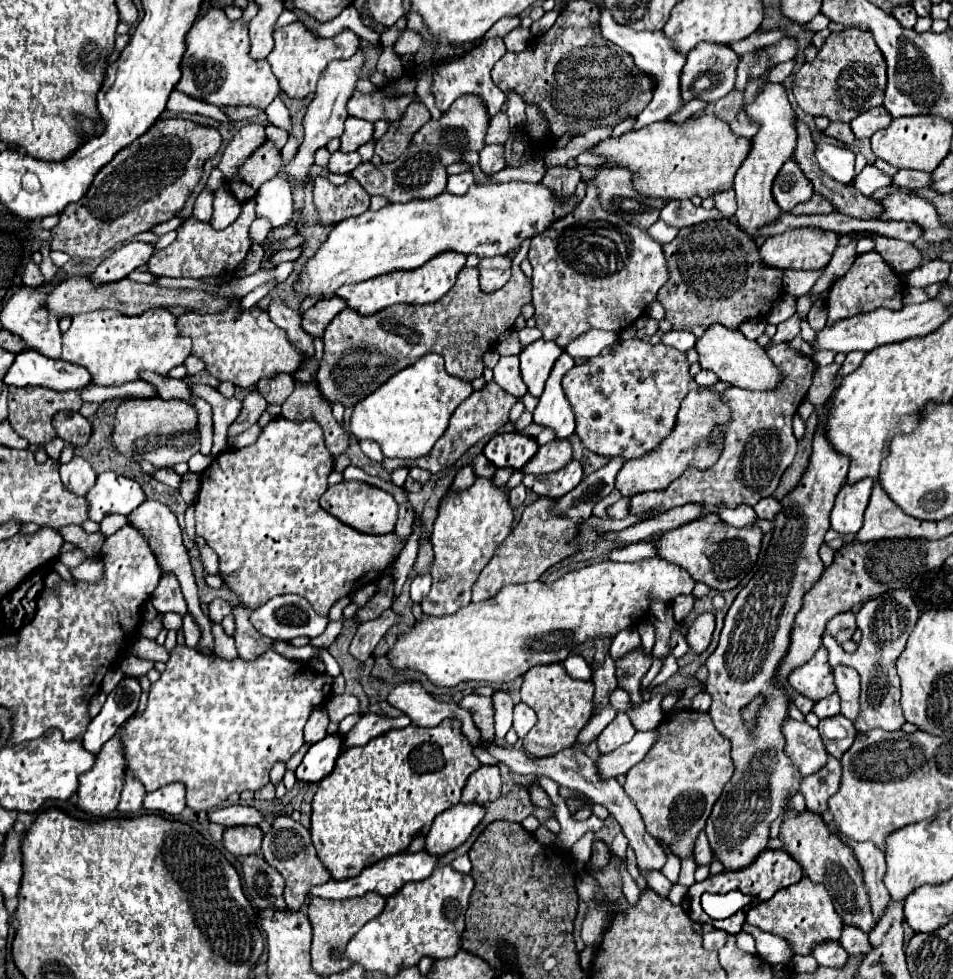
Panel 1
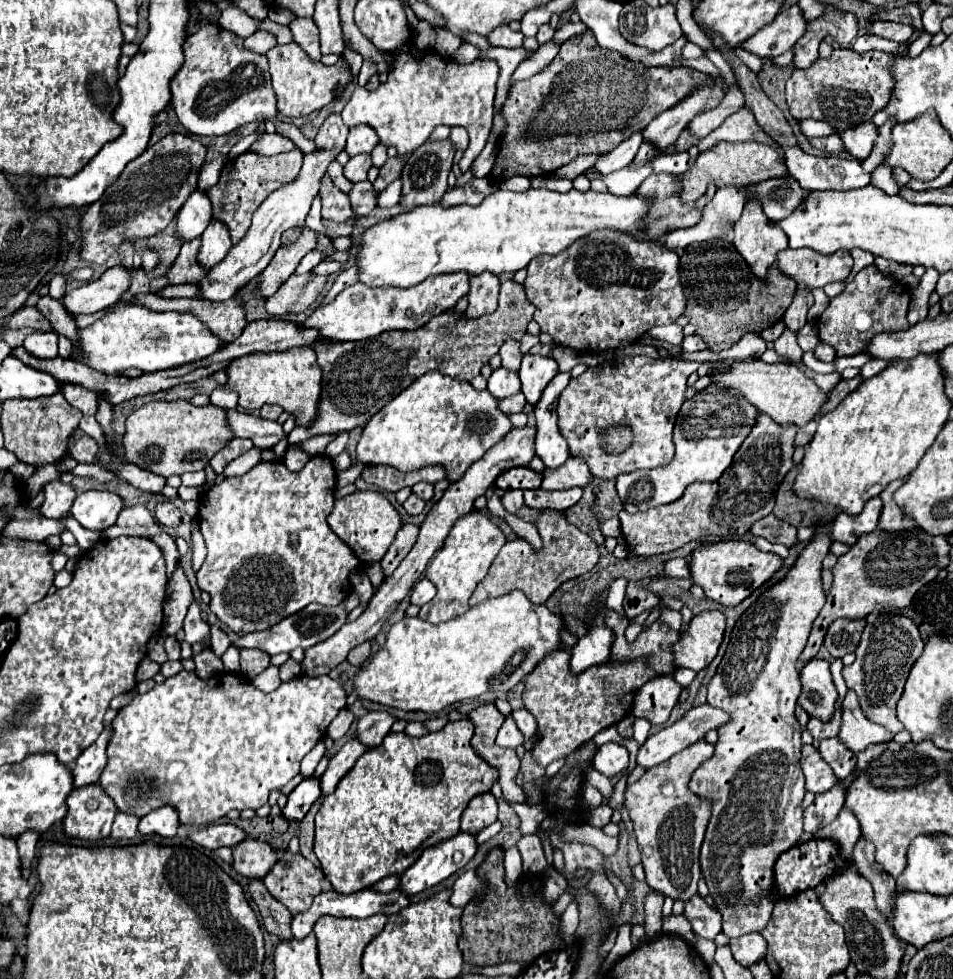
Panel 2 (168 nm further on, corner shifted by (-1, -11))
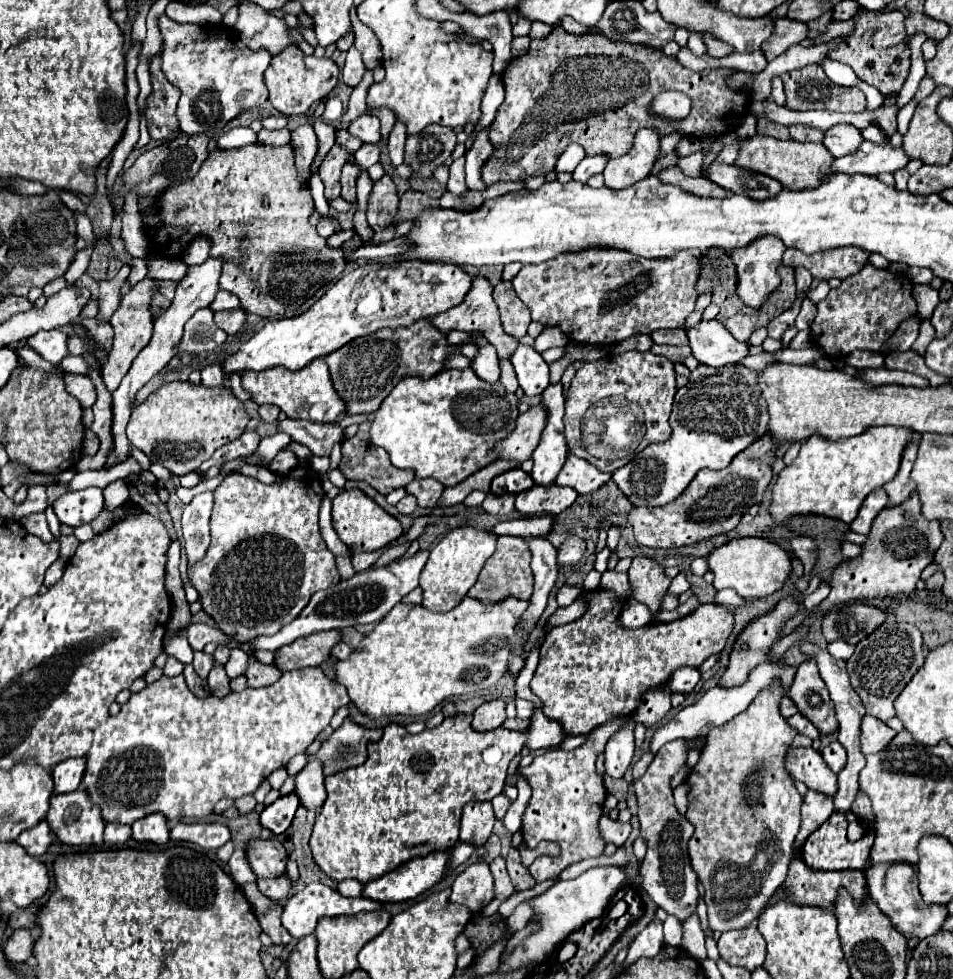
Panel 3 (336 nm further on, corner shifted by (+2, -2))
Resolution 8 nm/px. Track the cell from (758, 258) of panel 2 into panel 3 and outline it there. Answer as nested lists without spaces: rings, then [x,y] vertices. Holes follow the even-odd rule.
[[[760,236],[744,248],[732,252],[738,270],[738,296],[752,308],[758,308],[772,290],[776,290],[780,278],[776,268],[780,266],[786,246],[778,236]]]

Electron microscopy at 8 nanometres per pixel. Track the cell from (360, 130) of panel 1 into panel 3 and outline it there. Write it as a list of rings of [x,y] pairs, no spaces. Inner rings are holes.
[[[362,114],[354,122],[350,122],[348,132],[354,134],[356,138],[360,138],[362,142],[376,144],[376,142],[380,142],[380,120],[372,114]]]

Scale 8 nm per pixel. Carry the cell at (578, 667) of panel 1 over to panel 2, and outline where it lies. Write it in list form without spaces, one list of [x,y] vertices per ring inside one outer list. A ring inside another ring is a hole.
[[[593,627],[589,629],[573,647],[571,655],[571,671],[583,673],[593,663],[607,663],[613,645],[613,631],[609,627]]]

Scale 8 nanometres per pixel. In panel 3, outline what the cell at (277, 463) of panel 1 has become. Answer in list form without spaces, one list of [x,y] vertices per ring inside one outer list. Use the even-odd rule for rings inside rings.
[[[310,464],[296,466],[274,484],[262,484],[252,476],[232,472],[214,490],[214,508],[210,516],[212,542],[206,558],[198,562],[198,566],[192,566],[188,574],[192,586],[200,594],[204,612],[216,620],[226,636],[240,642],[256,636],[272,636],[302,612],[314,592],[340,582],[334,554],[322,540],[318,526],[318,512],[324,496],[326,492],[320,476]]]

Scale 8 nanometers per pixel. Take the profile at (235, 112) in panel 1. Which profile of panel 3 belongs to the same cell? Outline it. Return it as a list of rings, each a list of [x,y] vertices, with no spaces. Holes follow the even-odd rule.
[[[268,116],[268,118],[264,118],[262,120],[262,126],[269,130],[279,130],[285,128],[288,124],[288,120],[285,116]]]

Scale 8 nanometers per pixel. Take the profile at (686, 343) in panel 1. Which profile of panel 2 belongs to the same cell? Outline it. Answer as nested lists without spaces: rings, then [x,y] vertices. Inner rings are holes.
[[[691,335],[691,337],[685,337],[685,339],[683,339],[683,349],[685,349],[687,353],[693,353],[693,351],[703,351],[703,349],[707,349],[707,343],[705,343],[701,337]]]

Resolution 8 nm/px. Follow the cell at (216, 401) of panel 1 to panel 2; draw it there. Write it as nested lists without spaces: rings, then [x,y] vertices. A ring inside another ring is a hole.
[[[227,411],[227,417],[235,437],[247,437],[261,449],[271,449],[285,437],[285,431],[277,421],[265,421],[239,411]]]

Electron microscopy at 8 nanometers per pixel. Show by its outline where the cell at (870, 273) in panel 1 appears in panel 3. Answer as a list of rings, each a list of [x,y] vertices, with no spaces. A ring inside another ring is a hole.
[[[864,264],[864,268],[842,284],[828,292],[828,296],[818,302],[818,314],[810,326],[814,342],[830,358],[844,358],[852,350],[880,350],[880,344],[892,336],[898,324],[916,314],[916,302],[912,298],[912,280],[904,274],[894,274],[890,270],[874,268]]]

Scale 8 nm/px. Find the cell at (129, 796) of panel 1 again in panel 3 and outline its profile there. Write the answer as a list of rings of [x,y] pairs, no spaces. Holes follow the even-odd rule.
[[[108,822],[104,830],[104,842],[106,844],[124,844],[132,834],[132,826],[120,824],[120,822]]]

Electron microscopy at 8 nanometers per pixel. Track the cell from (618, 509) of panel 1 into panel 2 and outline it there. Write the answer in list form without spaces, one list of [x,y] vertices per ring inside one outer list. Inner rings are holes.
[[[601,517],[598,518],[598,523],[603,536],[618,537],[620,534],[620,521],[619,518],[613,517],[609,520],[603,520]]]

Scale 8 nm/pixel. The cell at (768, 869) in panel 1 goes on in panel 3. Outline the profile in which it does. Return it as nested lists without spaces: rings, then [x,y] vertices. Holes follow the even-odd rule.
[[[832,814],[816,832],[812,832],[806,842],[800,846],[798,854],[810,866],[812,870],[864,870],[866,858],[874,840],[874,834],[866,834],[856,842],[850,842],[846,838],[848,824],[854,822],[854,814]]]

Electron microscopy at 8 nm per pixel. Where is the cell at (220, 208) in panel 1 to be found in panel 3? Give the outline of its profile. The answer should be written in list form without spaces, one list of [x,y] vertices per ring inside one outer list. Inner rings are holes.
[[[198,236],[198,238],[192,238],[192,242],[186,246],[184,254],[182,254],[182,260],[186,264],[202,264],[210,258],[210,238],[204,238],[204,236]]]

